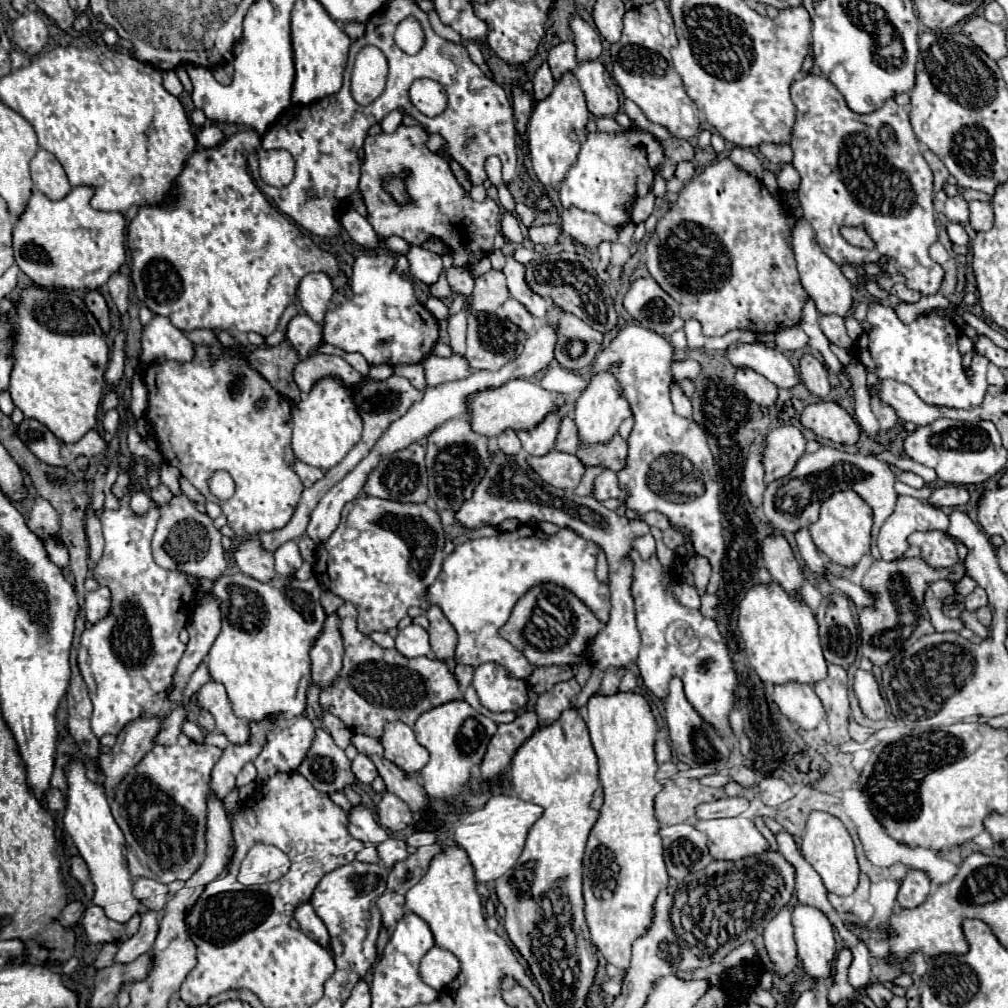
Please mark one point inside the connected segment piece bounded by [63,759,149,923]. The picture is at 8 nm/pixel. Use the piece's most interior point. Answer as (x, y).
(88, 819)

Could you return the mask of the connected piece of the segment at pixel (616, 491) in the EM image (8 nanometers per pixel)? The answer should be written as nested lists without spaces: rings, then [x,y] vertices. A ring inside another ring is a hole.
[[[605,469],[597,479],[595,479],[595,487],[593,487],[593,493],[591,493],[597,501],[605,501],[605,499],[611,499],[611,497],[617,497],[617,499],[625,499],[625,491],[621,491],[619,483],[617,483],[617,475],[615,471],[611,469]]]

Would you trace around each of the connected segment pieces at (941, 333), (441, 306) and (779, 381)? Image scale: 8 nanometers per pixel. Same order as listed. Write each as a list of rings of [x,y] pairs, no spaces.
[[[869,305],[867,311],[867,321],[871,323],[871,331],[865,331],[857,345],[855,345],[855,357],[865,365],[867,371],[875,371],[877,377],[889,377],[895,379],[899,383],[905,383],[909,387],[913,387],[915,393],[923,393],[921,399],[927,405],[943,405],[943,407],[955,407],[955,409],[971,409],[977,407],[983,397],[985,391],[989,387],[987,383],[987,369],[985,365],[989,365],[989,361],[981,355],[973,355],[973,377],[967,379],[963,373],[963,359],[961,353],[957,349],[957,337],[959,337],[959,329],[955,327],[953,319],[949,317],[935,317],[935,315],[919,315],[913,323],[903,325],[899,321],[899,317],[895,315],[893,307],[889,305]]]
[[[429,297],[423,305],[425,305],[425,309],[427,309],[435,319],[447,319],[447,307],[445,307],[445,303],[443,303],[441,299]]]
[[[753,343],[753,345],[731,347],[727,349],[727,355],[735,367],[749,367],[767,377],[777,387],[793,389],[803,383],[797,369],[779,349],[767,349],[761,343]]]

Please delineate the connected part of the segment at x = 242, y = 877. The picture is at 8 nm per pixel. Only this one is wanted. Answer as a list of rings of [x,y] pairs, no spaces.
[[[259,843],[241,863],[237,879],[246,887],[258,886],[281,879],[285,871],[289,871],[289,857],[273,845]]]

